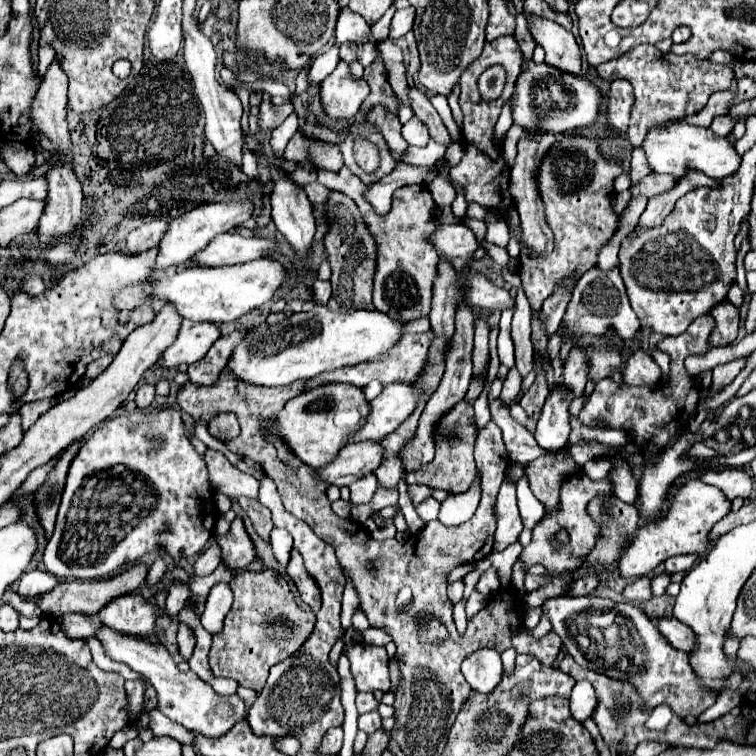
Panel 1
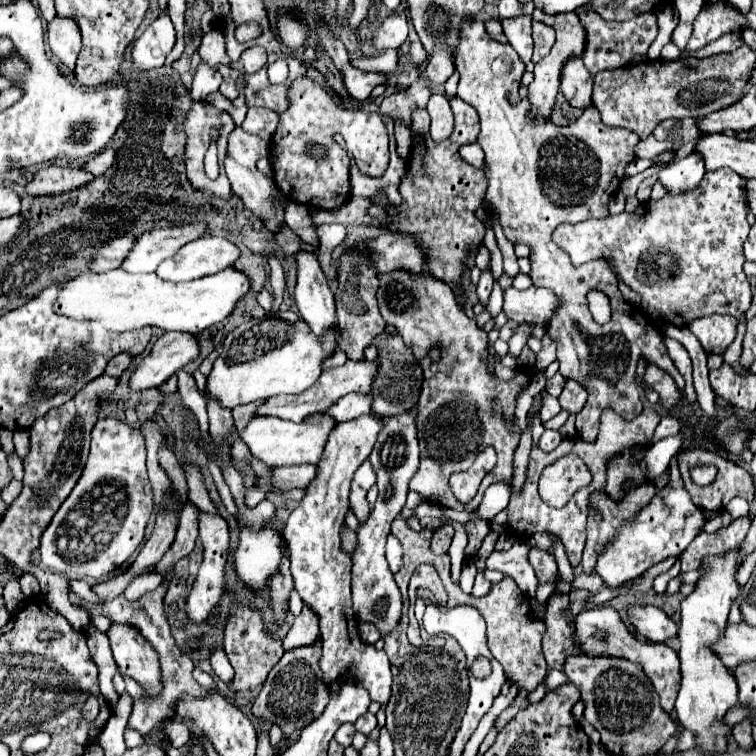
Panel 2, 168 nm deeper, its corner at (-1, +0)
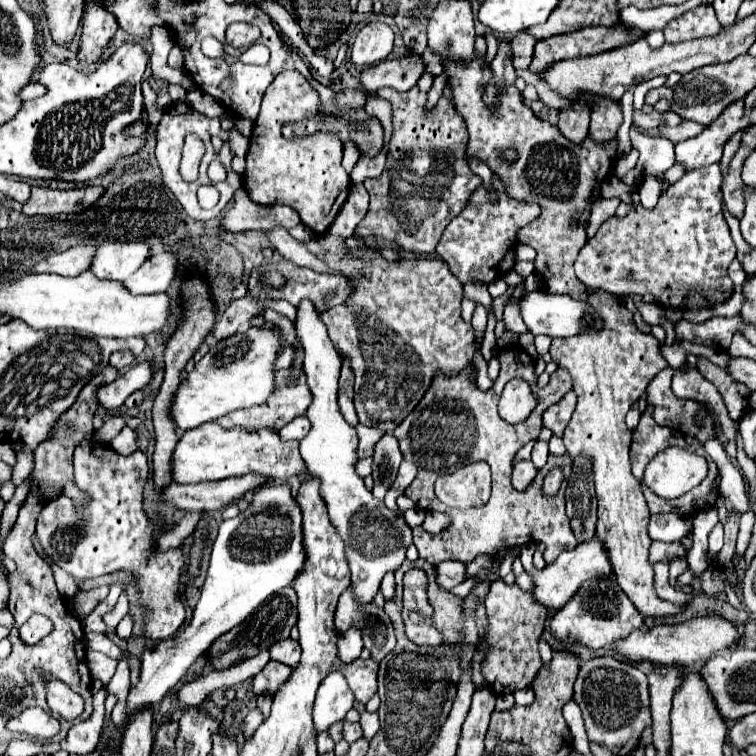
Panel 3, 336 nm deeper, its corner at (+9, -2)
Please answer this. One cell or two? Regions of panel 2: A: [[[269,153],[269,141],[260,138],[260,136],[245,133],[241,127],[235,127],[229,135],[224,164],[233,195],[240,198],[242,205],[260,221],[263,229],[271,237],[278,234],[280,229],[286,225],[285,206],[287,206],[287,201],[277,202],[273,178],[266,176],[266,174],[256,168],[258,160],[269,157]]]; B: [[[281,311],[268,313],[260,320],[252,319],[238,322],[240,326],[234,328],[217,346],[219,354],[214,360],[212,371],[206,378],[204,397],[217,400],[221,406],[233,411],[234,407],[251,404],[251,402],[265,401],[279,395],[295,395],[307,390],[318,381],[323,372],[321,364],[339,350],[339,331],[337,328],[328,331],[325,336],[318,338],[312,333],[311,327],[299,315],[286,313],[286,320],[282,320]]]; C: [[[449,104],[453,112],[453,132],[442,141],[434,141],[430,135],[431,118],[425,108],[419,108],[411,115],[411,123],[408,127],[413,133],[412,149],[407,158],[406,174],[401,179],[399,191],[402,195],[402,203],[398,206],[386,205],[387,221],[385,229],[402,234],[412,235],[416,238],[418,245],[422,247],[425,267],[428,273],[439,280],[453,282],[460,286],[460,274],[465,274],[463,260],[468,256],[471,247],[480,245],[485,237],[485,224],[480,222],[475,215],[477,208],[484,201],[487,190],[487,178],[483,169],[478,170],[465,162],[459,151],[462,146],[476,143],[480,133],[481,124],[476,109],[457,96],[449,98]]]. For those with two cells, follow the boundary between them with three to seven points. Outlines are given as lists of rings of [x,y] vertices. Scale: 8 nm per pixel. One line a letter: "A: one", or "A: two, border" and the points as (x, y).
A: one
B: one
C: one

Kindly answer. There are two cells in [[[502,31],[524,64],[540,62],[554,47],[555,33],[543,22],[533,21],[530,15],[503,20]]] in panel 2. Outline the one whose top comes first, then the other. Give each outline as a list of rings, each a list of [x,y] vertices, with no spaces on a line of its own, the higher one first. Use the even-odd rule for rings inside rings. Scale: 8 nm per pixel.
[[[520,15],[516,18],[503,20],[502,31],[506,35],[507,44],[510,44],[524,64],[531,62],[533,53],[533,38],[531,36],[532,16]]]
[[[533,21],[533,24],[531,24],[531,36],[533,38],[531,62],[536,64],[544,56],[548,55],[551,48],[554,47],[555,33],[551,27],[545,26],[543,22]]]

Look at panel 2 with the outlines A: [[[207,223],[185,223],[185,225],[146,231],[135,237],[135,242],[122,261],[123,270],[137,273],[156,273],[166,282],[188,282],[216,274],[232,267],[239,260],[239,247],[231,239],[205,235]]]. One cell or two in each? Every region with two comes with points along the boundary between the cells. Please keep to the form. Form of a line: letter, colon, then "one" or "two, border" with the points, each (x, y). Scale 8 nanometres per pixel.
A: two, border (204, 235), (202, 234), (184, 243), (170, 257), (167, 257), (155, 269), (155, 272)

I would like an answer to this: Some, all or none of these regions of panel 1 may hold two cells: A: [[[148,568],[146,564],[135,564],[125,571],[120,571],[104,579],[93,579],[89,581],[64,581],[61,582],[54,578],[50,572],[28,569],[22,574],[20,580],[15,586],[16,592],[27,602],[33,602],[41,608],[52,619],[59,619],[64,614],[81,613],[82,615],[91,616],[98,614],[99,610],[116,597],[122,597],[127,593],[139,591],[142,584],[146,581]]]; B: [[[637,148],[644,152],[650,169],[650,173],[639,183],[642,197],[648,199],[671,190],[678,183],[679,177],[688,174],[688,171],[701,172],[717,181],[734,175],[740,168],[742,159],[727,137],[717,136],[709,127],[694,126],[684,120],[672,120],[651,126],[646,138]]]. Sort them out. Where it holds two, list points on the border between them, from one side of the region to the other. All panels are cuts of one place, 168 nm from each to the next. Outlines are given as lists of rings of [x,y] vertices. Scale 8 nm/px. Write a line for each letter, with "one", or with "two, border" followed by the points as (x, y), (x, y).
A: two, border (60, 581), (48, 591), (23, 597)
B: two, border (650, 173), (671, 173), (678, 177)

